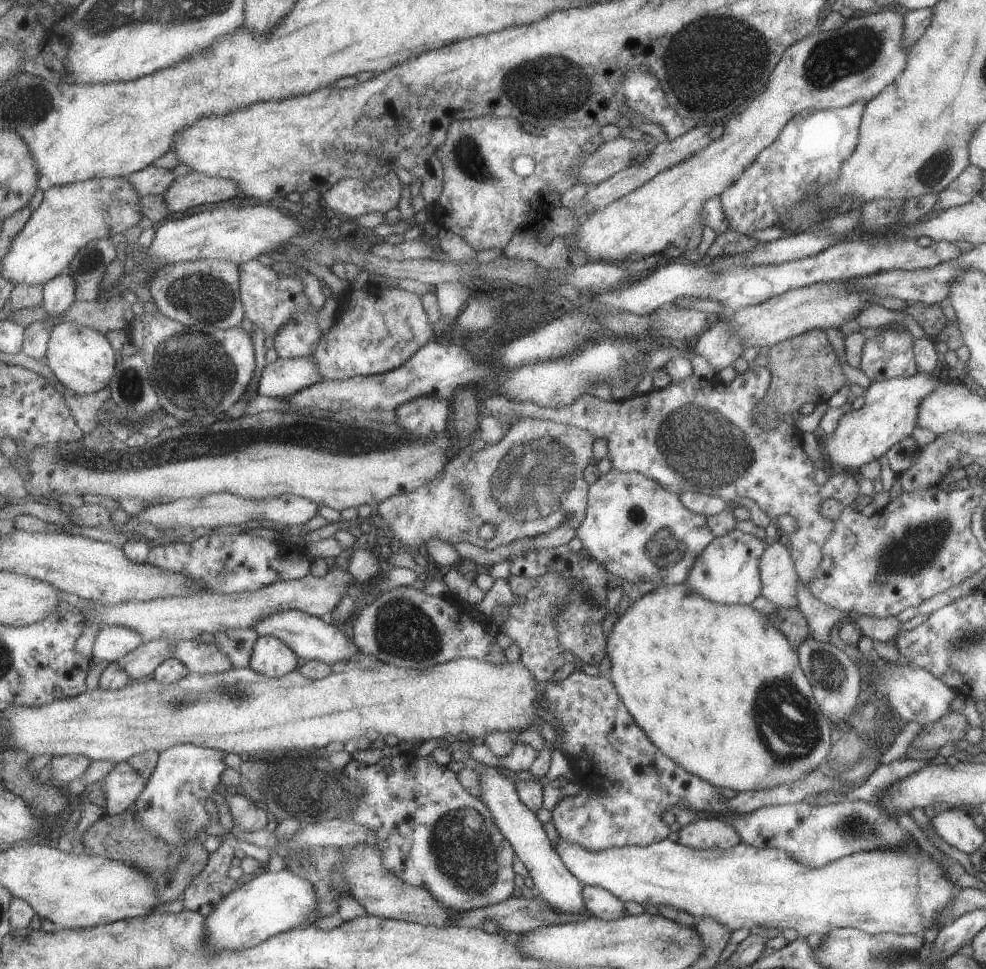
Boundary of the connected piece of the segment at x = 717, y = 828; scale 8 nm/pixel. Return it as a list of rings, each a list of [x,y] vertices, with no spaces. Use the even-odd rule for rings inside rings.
[[[701,818],[698,821],[682,826],[678,832],[678,844],[689,846],[698,850],[720,849],[728,850],[740,844],[737,830],[720,818]]]

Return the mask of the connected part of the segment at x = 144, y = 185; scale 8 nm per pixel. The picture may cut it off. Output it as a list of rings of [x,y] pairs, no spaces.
[[[152,165],[146,170],[131,174],[128,178],[136,186],[136,190],[140,190],[140,194],[145,197],[167,195],[180,176],[176,176],[176,172],[173,172],[172,168]]]

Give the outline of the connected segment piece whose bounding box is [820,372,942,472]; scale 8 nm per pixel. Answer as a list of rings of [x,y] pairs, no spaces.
[[[937,373],[894,377],[882,382],[873,382],[867,390],[866,402],[858,410],[846,412],[839,420],[833,434],[820,441],[830,464],[842,466],[845,470],[855,472],[860,466],[872,462],[886,454],[892,446],[903,438],[908,438],[917,427],[920,402],[928,394],[932,394],[938,386],[942,386]]]

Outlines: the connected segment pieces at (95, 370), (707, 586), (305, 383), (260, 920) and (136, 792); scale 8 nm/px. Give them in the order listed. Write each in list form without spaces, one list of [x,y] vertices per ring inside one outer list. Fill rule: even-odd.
[[[79,322],[57,325],[47,351],[48,365],[60,382],[78,394],[92,394],[108,388],[118,370],[118,352],[104,331]]]
[[[734,529],[723,537],[716,537],[696,559],[685,583],[708,601],[726,605],[750,605],[761,595],[760,559],[766,552],[767,545],[765,539],[751,533],[744,533],[739,529]]]
[[[280,357],[265,368],[259,392],[272,398],[286,399],[321,382],[324,382],[324,372],[315,357]]]
[[[294,870],[270,871],[244,883],[208,916],[208,942],[216,950],[250,950],[280,933],[304,924],[316,925],[320,895],[316,886]]]
[[[129,761],[118,763],[118,768],[101,780],[108,804],[105,813],[110,815],[122,814],[132,808],[132,804],[144,794],[150,784],[150,778],[140,774]]]

